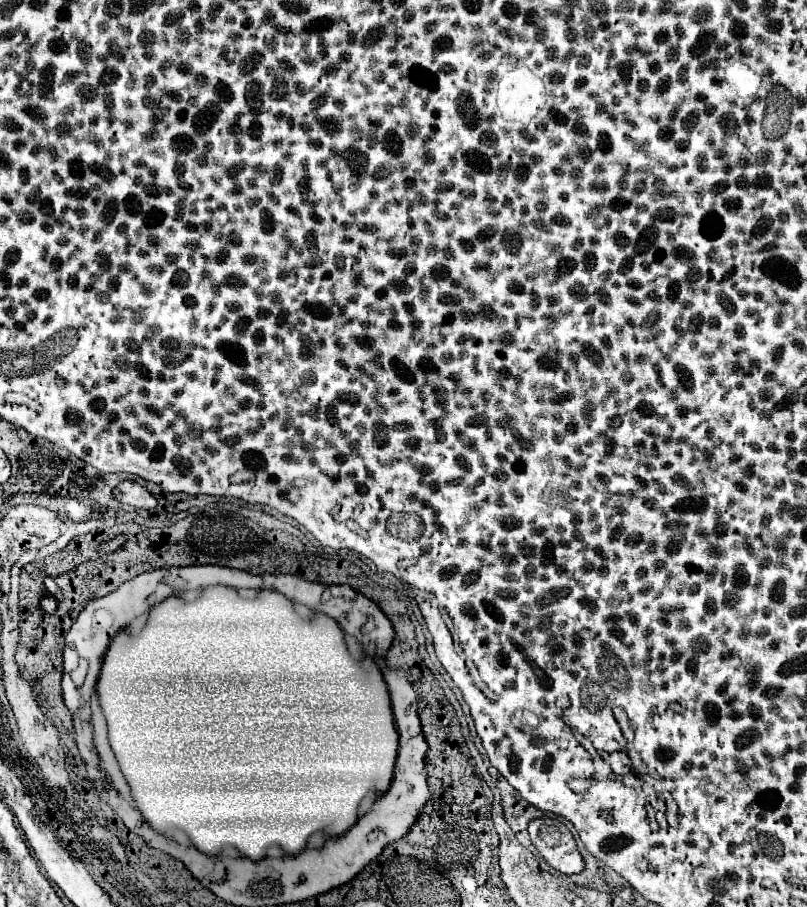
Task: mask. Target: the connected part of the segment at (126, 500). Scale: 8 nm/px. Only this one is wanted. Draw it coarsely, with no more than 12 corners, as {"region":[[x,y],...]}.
{"region":[[124,481],[114,499],[138,509],[154,509],[156,499],[142,485]]}

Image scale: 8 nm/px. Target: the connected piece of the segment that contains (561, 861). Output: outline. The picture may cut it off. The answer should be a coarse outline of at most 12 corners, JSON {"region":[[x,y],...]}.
{"region":[[548,815],[528,831],[548,865],[580,873],[584,859],[570,829]]}

